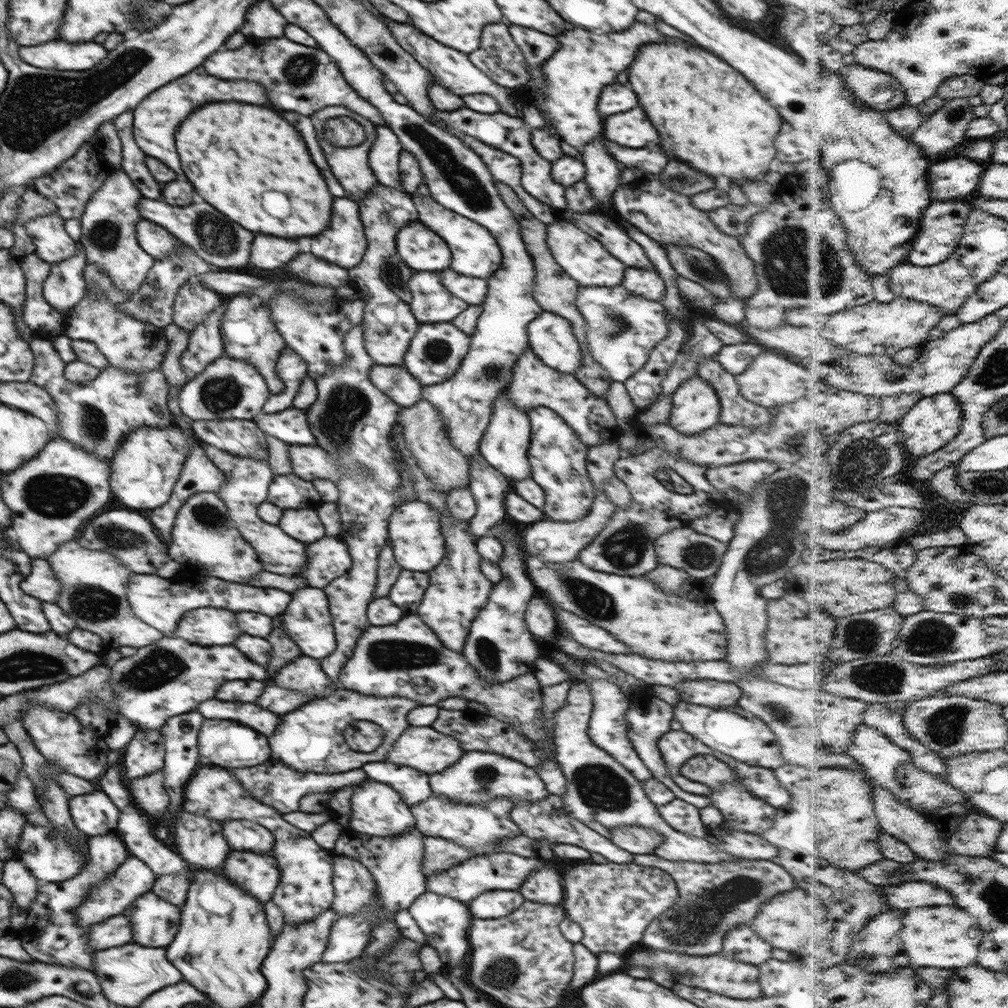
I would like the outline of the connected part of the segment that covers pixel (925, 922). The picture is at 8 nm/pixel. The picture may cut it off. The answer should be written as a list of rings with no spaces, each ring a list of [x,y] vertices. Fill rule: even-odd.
[[[960,906],[944,908],[912,908],[908,910],[908,920],[904,928],[904,944],[908,956],[912,956],[915,969],[923,966],[936,968],[966,968],[978,962],[980,946],[984,940],[983,924]]]

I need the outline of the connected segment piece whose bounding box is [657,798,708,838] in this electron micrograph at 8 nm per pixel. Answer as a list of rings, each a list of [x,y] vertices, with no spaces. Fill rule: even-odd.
[[[675,798],[657,809],[671,828],[687,835],[706,838],[708,828],[702,824],[699,808],[696,806]]]

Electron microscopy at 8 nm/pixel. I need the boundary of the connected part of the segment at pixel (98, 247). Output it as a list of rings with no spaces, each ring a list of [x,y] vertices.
[[[121,168],[112,170],[111,175],[87,202],[80,218],[81,235],[78,245],[87,264],[96,264],[116,288],[131,294],[142,286],[155,261],[138,244],[136,238],[135,224],[142,219],[137,209],[140,197],[141,192]]]

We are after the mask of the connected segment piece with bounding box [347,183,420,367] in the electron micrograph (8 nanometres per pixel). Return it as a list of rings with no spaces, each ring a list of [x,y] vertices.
[[[382,183],[371,188],[364,200],[358,200],[358,206],[369,247],[365,249],[361,263],[347,271],[351,284],[360,290],[360,299],[364,302],[363,321],[361,322],[364,346],[376,367],[379,365],[403,366],[403,358],[408,350],[409,342],[414,338],[420,322],[412,314],[410,306],[402,302],[398,296],[394,296],[395,293],[380,278],[380,271],[386,258],[396,254],[394,242],[396,242],[398,230],[406,226],[408,222],[417,220],[419,214],[411,199],[411,194],[384,186]]]

